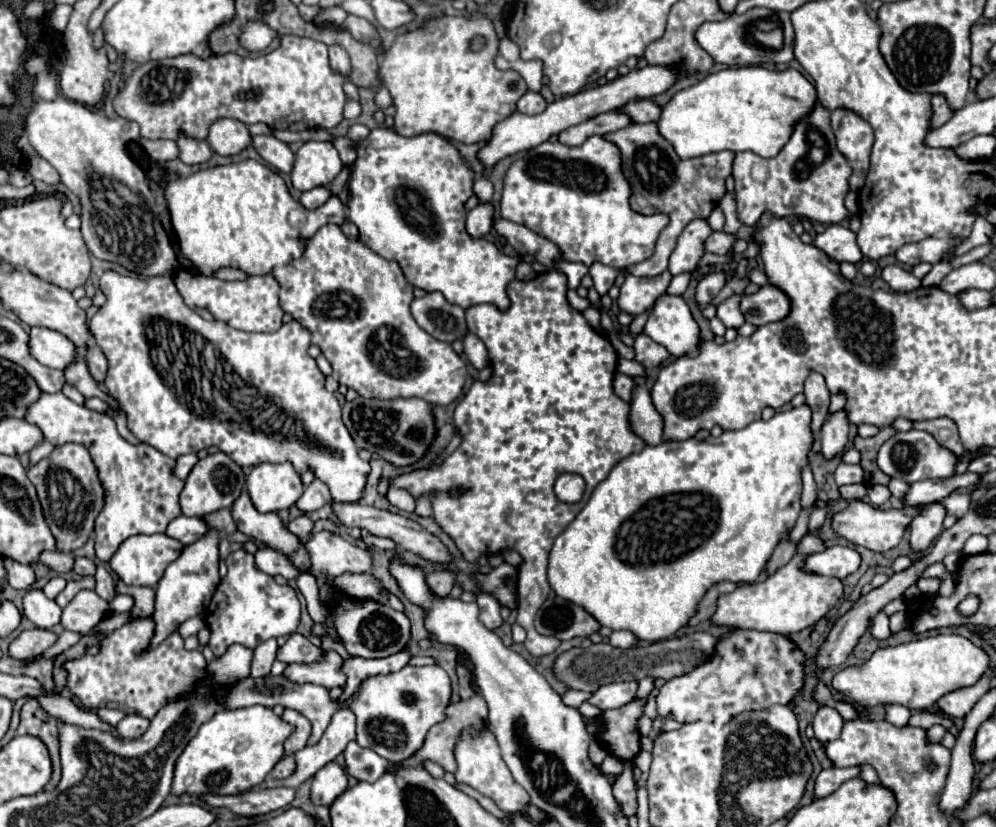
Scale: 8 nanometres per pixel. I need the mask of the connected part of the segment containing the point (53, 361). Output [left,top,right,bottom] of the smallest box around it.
[30,328,78,370]

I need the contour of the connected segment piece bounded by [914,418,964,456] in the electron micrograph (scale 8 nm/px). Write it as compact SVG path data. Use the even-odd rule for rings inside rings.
M936 418L936 420L922 420L922 422L914 422L914 426L918 430L926 430L930 432L938 444L944 444L946 448L952 448L952 452L956 452L958 456L964 452L964 446L960 442L958 436L958 428L956 422L950 418Z

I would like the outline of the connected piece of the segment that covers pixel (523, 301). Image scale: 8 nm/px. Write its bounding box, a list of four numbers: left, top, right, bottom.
[406,268,646,656]

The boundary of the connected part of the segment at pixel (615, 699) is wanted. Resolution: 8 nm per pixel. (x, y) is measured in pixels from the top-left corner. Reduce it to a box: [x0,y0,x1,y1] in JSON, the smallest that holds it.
[588,682,638,710]

